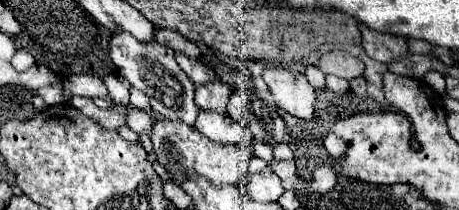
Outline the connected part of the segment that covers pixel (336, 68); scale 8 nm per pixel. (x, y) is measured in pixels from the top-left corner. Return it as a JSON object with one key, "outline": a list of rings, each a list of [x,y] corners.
{"outline":[[[331,51],[331,53],[321,55],[321,59],[317,61],[317,67],[323,73],[333,73],[333,75],[343,77],[343,79],[359,77],[359,75],[363,75],[363,69],[365,69],[363,61],[353,57],[347,51]]]}

